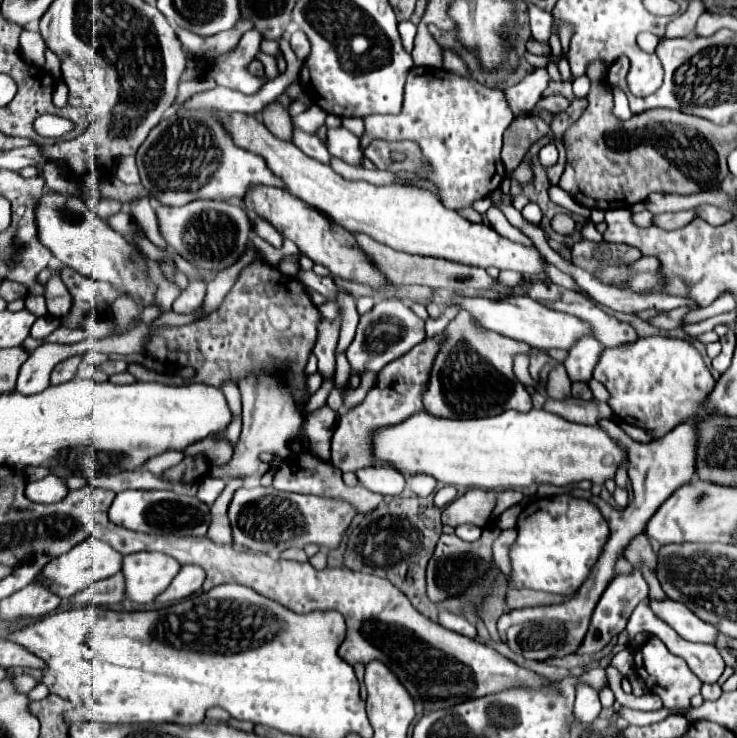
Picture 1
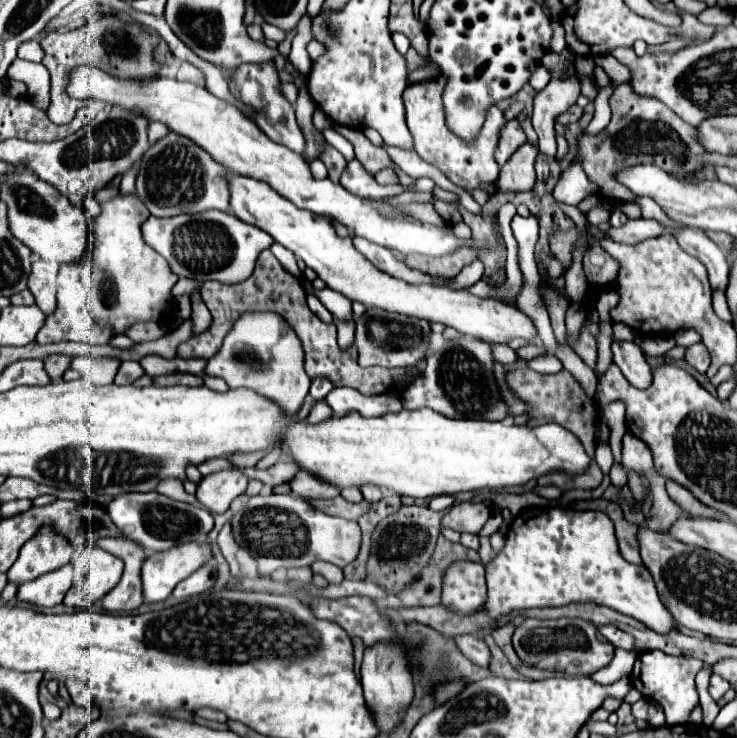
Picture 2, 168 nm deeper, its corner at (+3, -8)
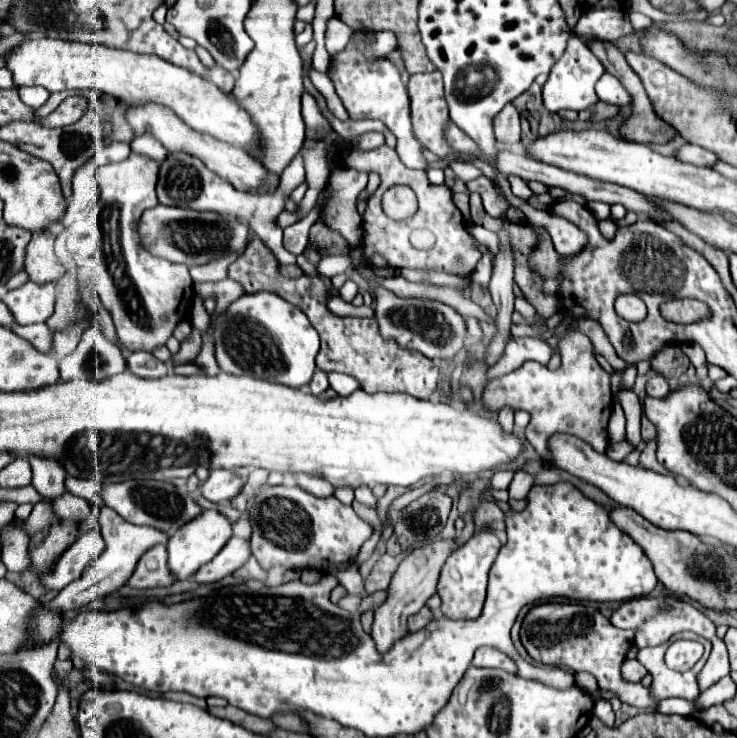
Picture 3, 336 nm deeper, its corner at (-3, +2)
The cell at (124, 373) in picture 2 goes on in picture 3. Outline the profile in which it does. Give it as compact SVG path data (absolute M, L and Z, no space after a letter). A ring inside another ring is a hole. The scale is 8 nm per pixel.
M133 352L131 356L127 356L127 370L141 378L161 378L169 372L167 364L157 360L149 352Z

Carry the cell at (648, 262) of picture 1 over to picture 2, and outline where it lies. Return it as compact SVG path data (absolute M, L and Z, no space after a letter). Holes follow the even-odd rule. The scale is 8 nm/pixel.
M607 288L607 290L601 292L601 296L599 296L595 308L597 308L599 316L609 316L609 310L615 308L617 302L619 302L619 292L615 292L613 288Z

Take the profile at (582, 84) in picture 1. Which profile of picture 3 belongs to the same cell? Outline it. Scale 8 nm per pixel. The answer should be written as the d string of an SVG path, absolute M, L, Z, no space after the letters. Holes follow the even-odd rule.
M605 74L599 82L597 82L597 96L603 100L603 102L609 102L609 104L615 104L615 106L629 106L633 102L631 94L621 86L621 82L611 76L611 74Z

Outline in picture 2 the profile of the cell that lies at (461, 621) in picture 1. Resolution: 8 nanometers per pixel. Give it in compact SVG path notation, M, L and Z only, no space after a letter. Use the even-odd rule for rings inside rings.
M463 634L463 636L455 636L455 642L457 646L461 648L461 652L475 664L479 666L487 666L489 664L489 648L487 644L483 642L483 638L477 638L473 634Z

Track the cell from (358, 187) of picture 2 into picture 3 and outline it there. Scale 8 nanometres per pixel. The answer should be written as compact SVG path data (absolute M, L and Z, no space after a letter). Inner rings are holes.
M336 168L331 174L329 186L325 188L331 196L321 208L321 222L341 234L349 244L359 244L361 214L357 211L357 197L368 183L368 174L357 170L340 170Z

